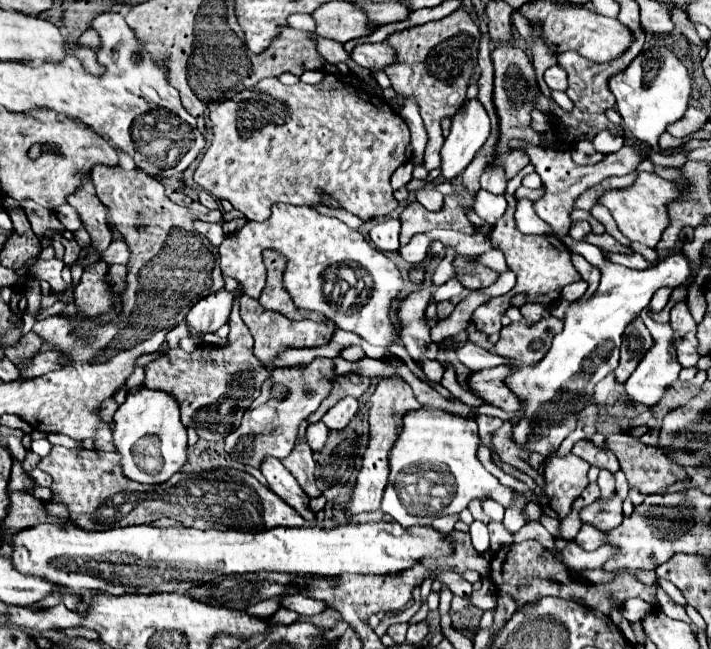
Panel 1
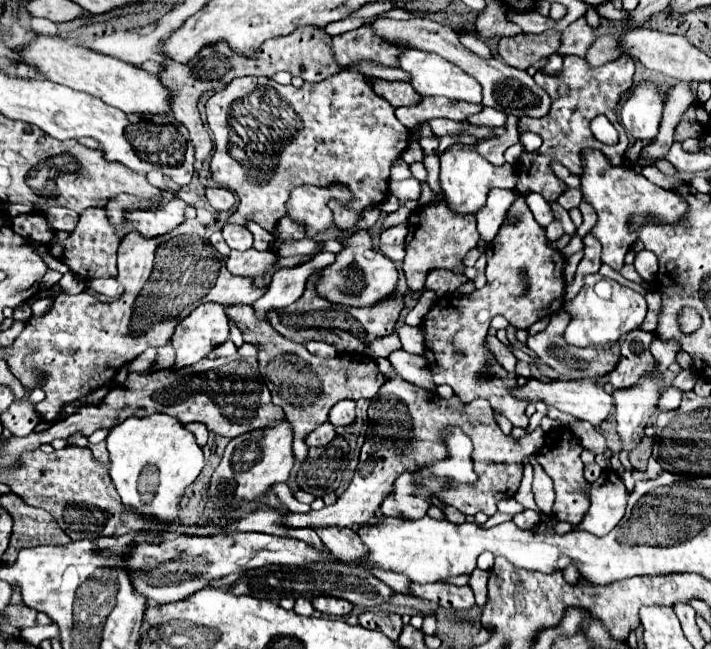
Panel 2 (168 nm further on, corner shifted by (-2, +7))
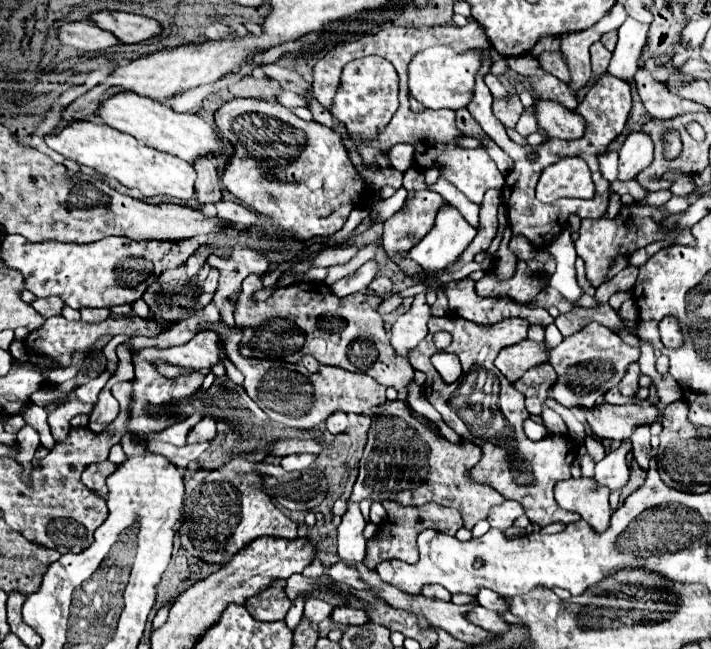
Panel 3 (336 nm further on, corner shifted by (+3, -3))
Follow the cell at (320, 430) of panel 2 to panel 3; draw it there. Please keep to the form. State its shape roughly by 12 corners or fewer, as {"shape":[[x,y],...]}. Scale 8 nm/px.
{"shape":[[292,454],[280,460],[286,472],[302,472],[314,454]]}

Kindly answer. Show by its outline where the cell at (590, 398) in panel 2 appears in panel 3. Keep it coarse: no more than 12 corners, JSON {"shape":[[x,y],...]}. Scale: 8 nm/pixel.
{"shape":[[602,404],[584,410],[596,436],[628,440],[664,418],[660,408]]}

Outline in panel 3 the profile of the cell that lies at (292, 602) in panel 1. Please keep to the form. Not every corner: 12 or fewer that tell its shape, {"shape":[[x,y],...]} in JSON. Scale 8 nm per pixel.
{"shape":[[334,608],[332,620],[344,626],[362,626],[370,618],[362,608]]}

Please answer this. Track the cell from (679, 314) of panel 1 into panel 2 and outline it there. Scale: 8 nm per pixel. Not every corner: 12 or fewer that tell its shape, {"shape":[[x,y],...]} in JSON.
{"shape":[[655,340],[651,354],[661,370],[669,368],[681,352],[677,340]]}

